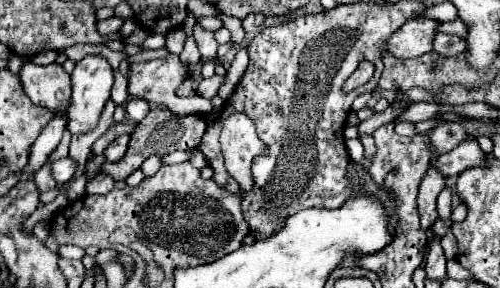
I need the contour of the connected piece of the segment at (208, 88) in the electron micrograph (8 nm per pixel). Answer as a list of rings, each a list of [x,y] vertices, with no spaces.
[[[213,75],[213,77],[209,77],[209,79],[203,79],[203,81],[199,83],[195,92],[202,97],[214,97],[217,95],[221,83],[223,83],[223,77]]]

